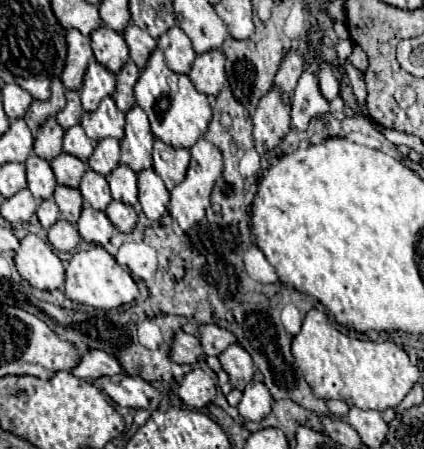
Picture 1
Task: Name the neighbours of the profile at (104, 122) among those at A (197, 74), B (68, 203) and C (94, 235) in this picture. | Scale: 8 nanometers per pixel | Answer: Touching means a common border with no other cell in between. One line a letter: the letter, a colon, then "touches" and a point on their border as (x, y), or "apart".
A: apart
B: apart
C: apart

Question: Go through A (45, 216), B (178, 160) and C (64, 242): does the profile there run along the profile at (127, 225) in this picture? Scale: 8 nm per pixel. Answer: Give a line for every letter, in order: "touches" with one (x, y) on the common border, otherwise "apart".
A: apart
B: apart
C: apart

